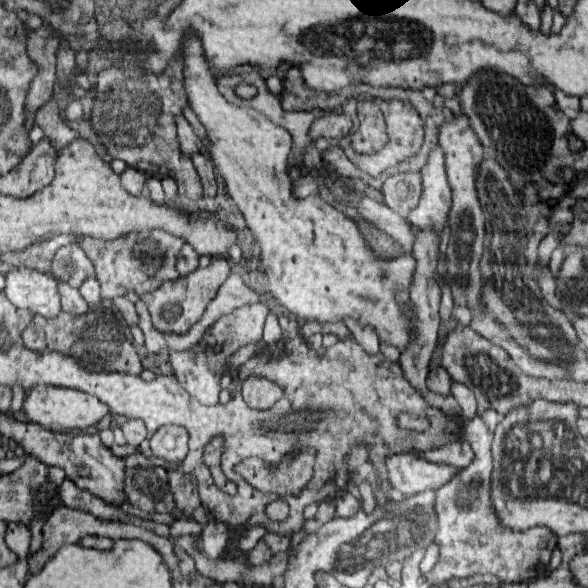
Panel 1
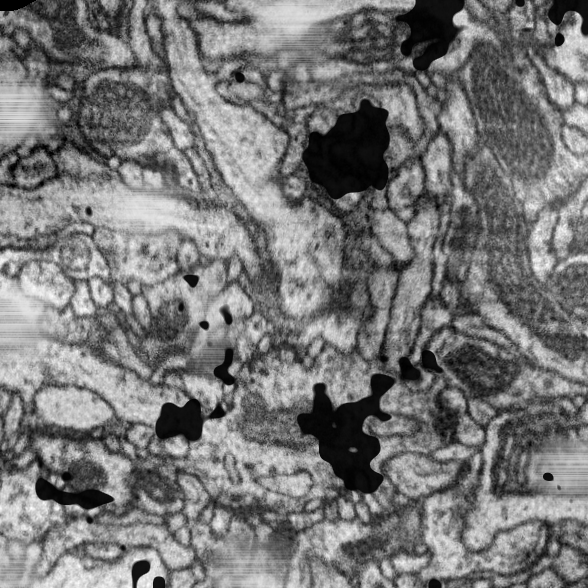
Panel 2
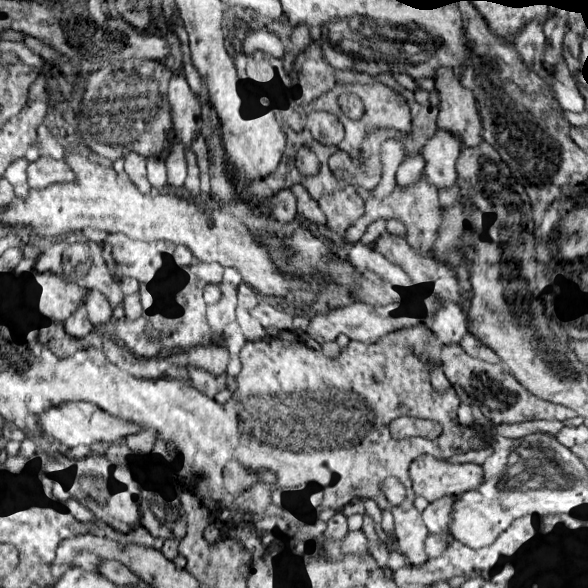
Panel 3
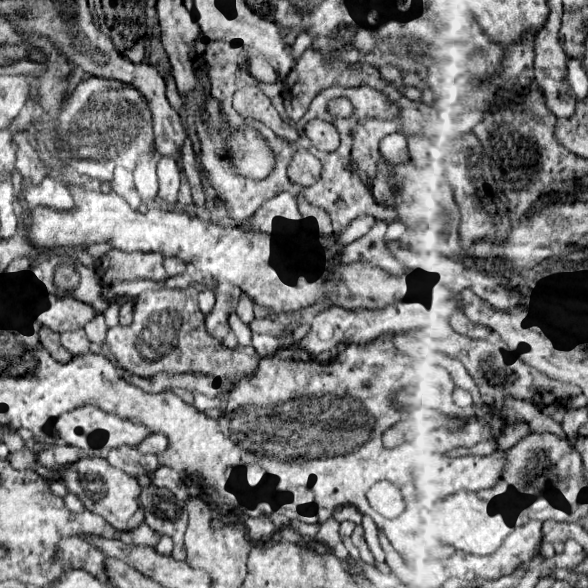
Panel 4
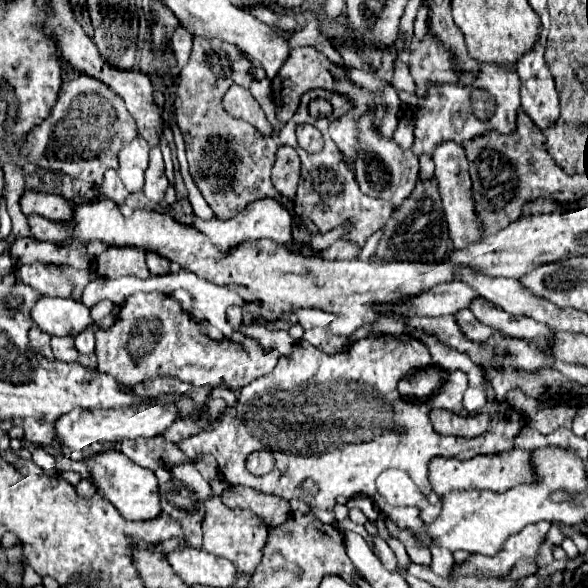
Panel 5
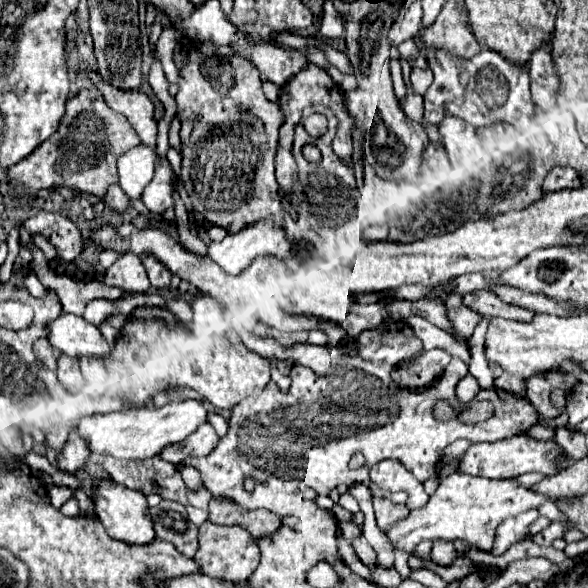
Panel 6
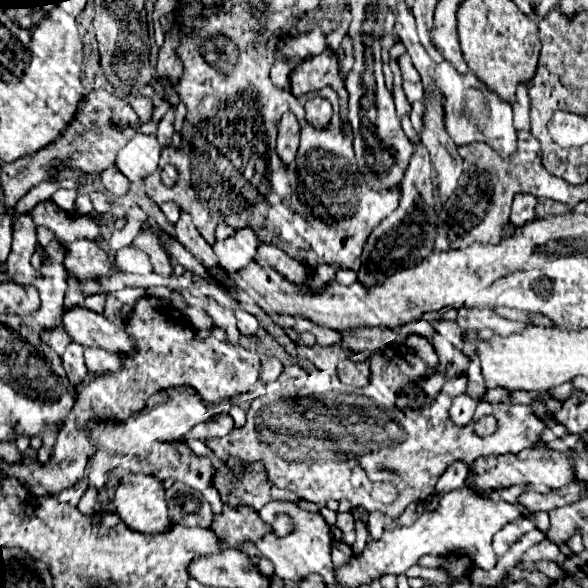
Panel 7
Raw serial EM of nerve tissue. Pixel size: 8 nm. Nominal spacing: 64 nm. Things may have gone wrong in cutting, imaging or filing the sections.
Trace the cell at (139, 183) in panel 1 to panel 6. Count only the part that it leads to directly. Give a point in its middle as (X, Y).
(116, 198)

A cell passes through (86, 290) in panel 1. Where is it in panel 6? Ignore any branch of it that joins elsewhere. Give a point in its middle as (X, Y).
(93, 370)

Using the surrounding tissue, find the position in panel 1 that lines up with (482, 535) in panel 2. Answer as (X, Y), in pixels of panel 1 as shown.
(485, 542)

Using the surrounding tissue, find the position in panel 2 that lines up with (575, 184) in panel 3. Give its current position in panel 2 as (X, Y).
(563, 191)

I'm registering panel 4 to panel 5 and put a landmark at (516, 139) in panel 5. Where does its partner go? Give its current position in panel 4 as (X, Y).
(530, 126)

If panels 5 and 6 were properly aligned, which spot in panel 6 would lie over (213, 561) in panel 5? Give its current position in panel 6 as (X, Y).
(202, 580)

